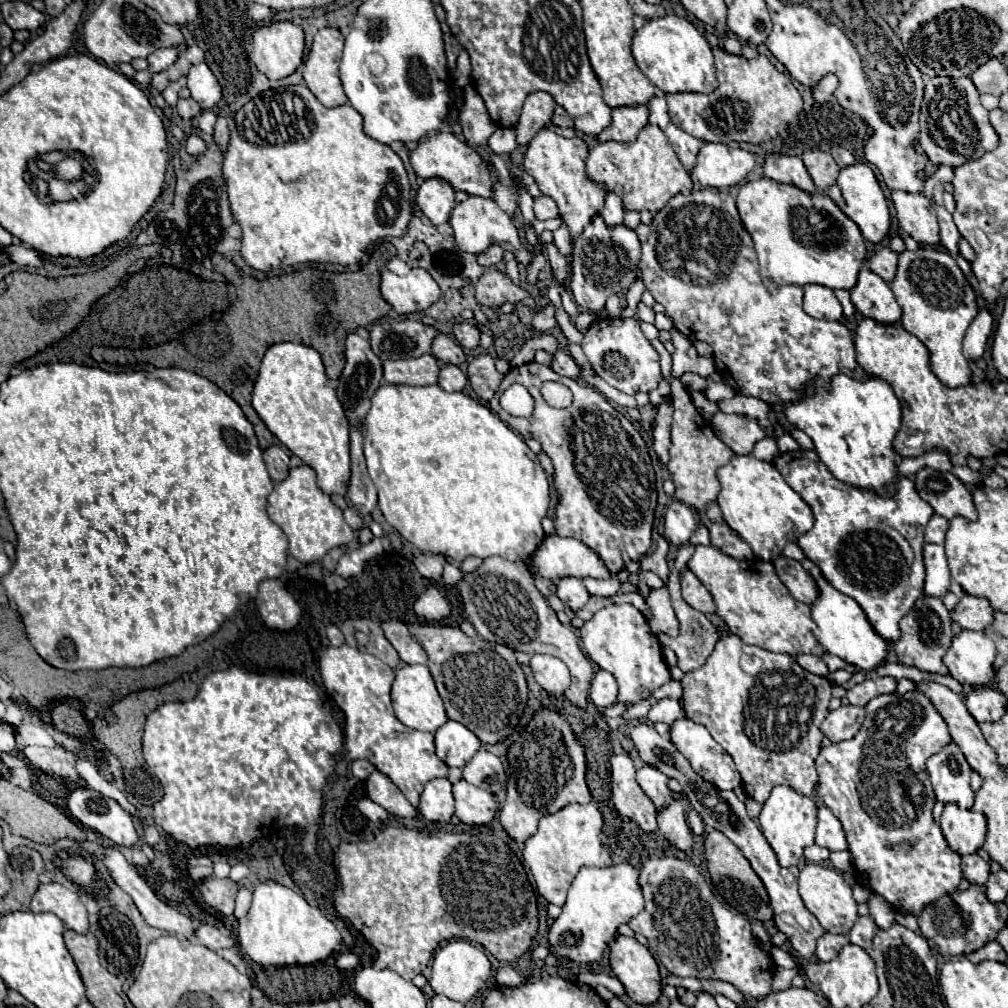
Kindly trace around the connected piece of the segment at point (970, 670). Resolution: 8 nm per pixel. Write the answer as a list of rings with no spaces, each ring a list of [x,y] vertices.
[[[962,629],[960,635],[956,635],[952,639],[952,645],[944,655],[944,663],[946,663],[948,671],[950,671],[950,675],[956,681],[960,681],[962,685],[964,683],[966,685],[986,685],[990,681],[990,677],[994,675],[994,669],[992,669],[994,657],[996,657],[996,645],[992,643],[992,639],[988,639],[982,631]]]

